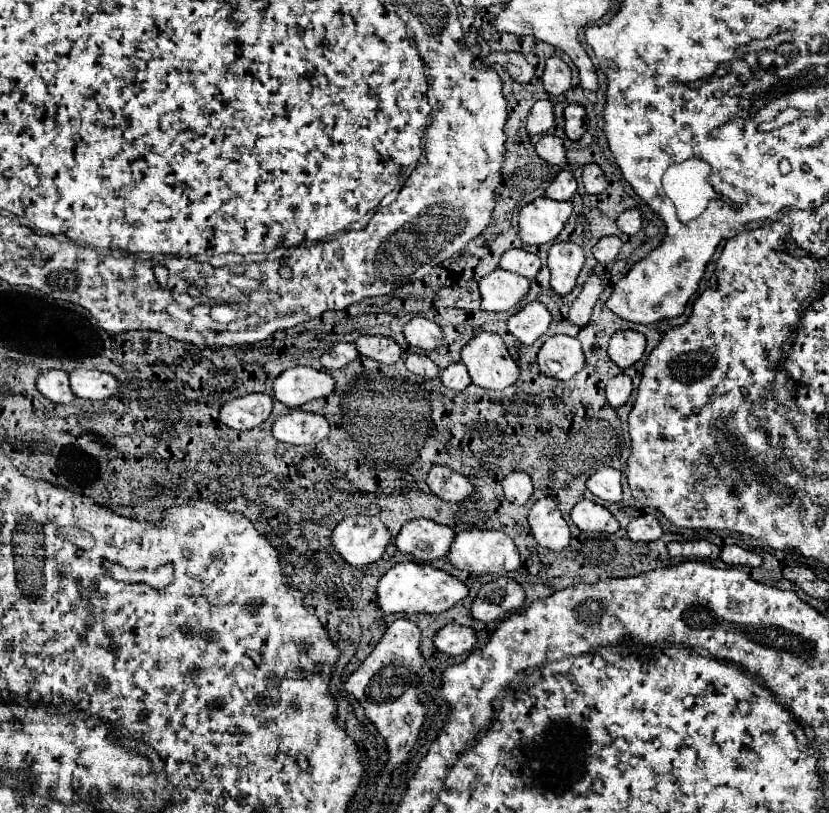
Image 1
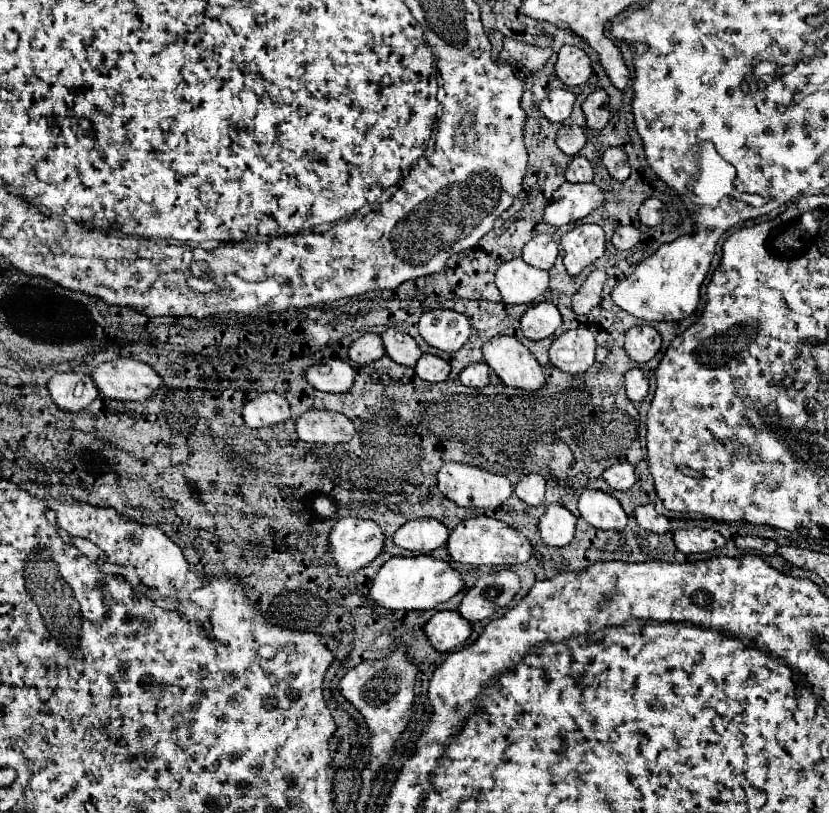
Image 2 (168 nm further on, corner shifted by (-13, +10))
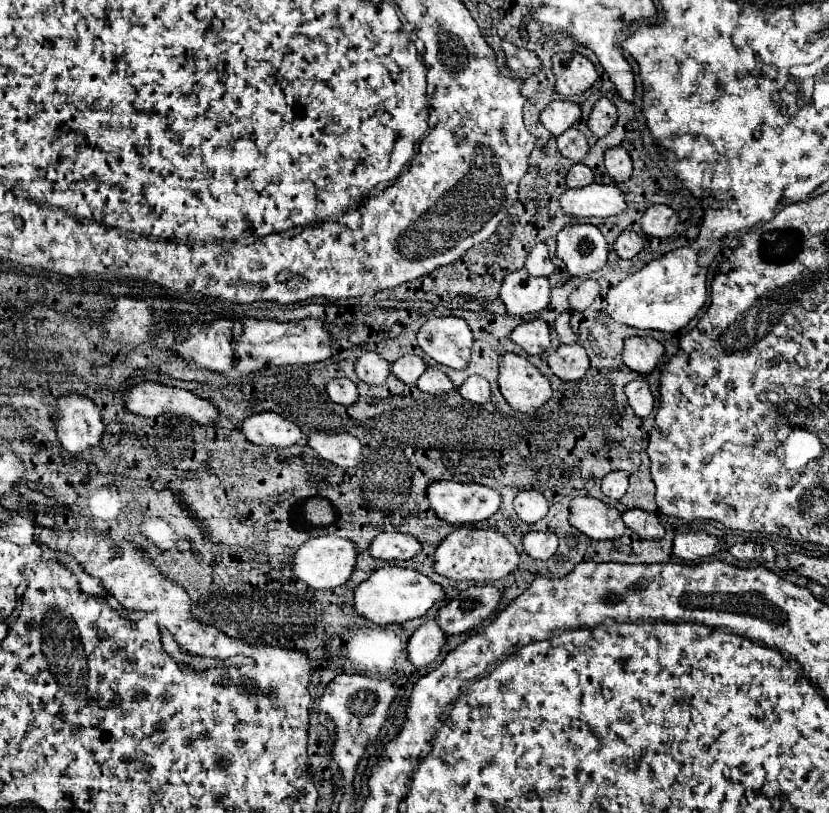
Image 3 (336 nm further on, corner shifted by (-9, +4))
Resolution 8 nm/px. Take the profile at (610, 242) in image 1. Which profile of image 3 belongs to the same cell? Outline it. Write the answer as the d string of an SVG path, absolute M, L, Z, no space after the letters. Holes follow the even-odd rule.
M622 231L614 243L614 249L622 259L632 259L642 251L642 245L644 245L644 239L640 235L636 235L634 231Z

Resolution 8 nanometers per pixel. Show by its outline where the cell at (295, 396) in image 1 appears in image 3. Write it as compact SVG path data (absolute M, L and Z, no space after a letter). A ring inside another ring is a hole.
M332 379L328 385L326 385L326 393L332 401L340 403L340 405L350 405L356 401L358 397L358 391L356 391L356 385L350 381L350 379Z

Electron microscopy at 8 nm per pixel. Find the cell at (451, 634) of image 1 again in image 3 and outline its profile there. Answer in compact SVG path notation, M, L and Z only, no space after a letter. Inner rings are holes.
M438 621L422 623L408 641L408 659L414 667L428 667L446 645L446 633L440 629Z

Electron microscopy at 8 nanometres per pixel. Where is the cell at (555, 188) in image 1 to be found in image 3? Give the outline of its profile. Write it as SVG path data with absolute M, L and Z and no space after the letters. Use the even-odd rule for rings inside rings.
M576 163L566 175L566 187L586 187L594 183L594 173L584 163Z

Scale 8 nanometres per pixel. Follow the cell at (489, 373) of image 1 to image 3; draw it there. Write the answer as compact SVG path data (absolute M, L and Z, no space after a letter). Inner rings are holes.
M504 353L498 359L498 385L504 399L520 411L534 411L552 395L548 377L514 353Z

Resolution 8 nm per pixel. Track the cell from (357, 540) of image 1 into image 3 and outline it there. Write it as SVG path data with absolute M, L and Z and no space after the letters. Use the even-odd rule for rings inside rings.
M324 535L324 537L314 537L306 541L298 549L292 561L292 569L296 577L300 577L304 583L308 583L314 589L334 589L344 585L350 579L356 567L356 561L358 561L358 549L354 541L338 535Z

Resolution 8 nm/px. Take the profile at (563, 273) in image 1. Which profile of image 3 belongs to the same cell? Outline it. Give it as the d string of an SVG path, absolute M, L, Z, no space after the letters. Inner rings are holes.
M594 225L564 227L556 235L556 257L564 261L566 269L574 277L584 277L606 265L608 243Z

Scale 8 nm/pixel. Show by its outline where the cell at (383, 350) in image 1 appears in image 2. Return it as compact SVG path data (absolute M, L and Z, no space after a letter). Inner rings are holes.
M390 327L386 333L382 333L382 341L384 341L386 353L390 355L390 359L394 359L400 365L414 367L422 355L418 343L408 333L396 327Z

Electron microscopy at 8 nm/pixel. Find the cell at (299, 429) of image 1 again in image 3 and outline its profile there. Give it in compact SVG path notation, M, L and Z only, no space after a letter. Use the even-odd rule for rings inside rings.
M312 433L308 435L308 445L326 461L332 461L334 465L340 465L344 469L356 467L360 461L362 445L356 437L348 433Z

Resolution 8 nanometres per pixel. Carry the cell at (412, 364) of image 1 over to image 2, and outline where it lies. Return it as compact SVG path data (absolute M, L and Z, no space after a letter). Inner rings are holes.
M422 355L420 361L416 363L416 375L428 383L440 383L446 381L450 375L450 365L448 361L436 357L436 355Z

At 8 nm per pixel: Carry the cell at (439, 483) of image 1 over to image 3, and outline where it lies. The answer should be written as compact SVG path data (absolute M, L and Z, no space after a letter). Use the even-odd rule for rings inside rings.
M434 481L428 487L428 499L436 515L452 525L484 521L502 505L498 491L460 481Z

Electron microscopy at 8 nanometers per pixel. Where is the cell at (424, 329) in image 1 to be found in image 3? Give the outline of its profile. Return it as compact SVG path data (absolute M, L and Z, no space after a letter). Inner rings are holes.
M432 317L418 331L418 345L440 365L462 369L470 361L472 331L460 317Z

